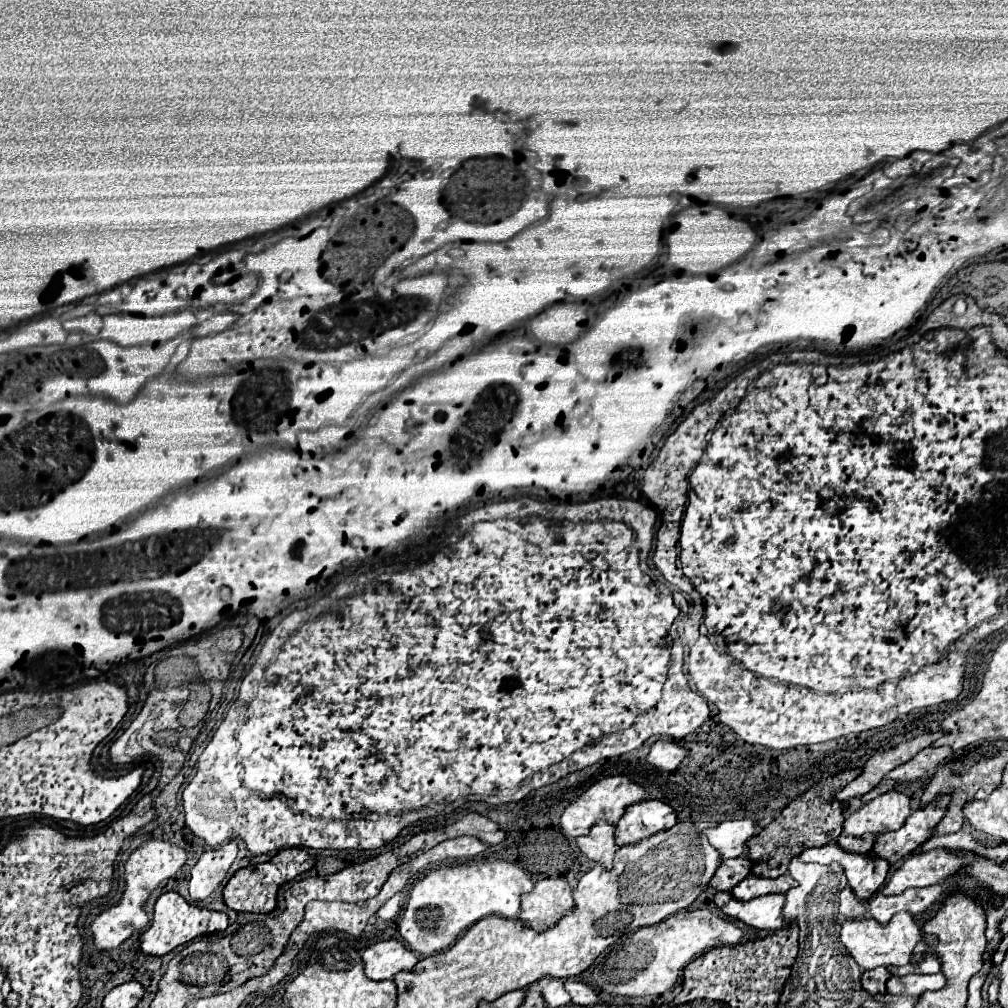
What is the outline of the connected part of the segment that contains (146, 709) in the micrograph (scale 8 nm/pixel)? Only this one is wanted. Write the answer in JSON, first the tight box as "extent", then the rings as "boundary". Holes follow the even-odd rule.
{"extent":[109,686,199,794],"boundary":[[[183,686],[181,688],[165,688],[165,690],[151,690],[147,694],[147,700],[141,708],[141,712],[137,714],[137,718],[131,722],[129,728],[111,744],[109,748],[109,760],[113,764],[133,764],[139,758],[139,750],[147,750],[145,756],[153,754],[161,760],[161,778],[157,784],[157,794],[161,792],[161,788],[181,770],[185,754],[189,752],[193,738],[199,734],[199,728],[195,730],[187,730],[177,722],[177,714],[183,710],[187,698],[189,698],[191,686]],[[166,726],[181,726],[179,730],[166,730]]]}

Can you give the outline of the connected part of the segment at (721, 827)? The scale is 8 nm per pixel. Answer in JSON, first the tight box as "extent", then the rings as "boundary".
{"extent":[705,818,757,860],"boundary":[[[743,818],[743,820],[729,820],[721,822],[713,828],[705,830],[709,844],[719,852],[719,860],[727,858],[737,858],[745,852],[745,842],[757,834],[757,826],[753,820]]]}

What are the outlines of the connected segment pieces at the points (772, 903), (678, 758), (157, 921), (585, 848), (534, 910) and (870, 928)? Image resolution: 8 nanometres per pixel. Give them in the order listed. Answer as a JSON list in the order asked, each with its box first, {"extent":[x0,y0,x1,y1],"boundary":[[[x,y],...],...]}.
[{"extent":[715,892,785,932],"boundary":[[[719,892],[715,896],[717,908],[723,910],[727,916],[737,918],[757,930],[769,930],[769,932],[783,928],[783,914],[781,914],[783,902],[785,894],[769,894],[747,902],[735,900],[729,892]]]},{"extent":[647,740,687,770],"boundary":[[[657,740],[649,754],[647,754],[647,762],[659,770],[675,770],[683,760],[685,760],[687,752],[685,748],[681,748],[677,742],[669,742],[669,740]]]},{"extent":[139,892,227,956],"boundary":[[[165,892],[159,896],[159,900],[155,902],[155,914],[153,914],[153,922],[151,926],[139,936],[141,942],[141,950],[145,954],[153,954],[153,956],[163,956],[167,952],[171,952],[173,948],[177,948],[183,942],[189,942],[193,938],[201,938],[205,934],[213,934],[213,932],[223,932],[227,928],[227,914],[225,912],[217,912],[217,910],[207,910],[203,906],[197,904],[189,904],[183,896],[179,896],[177,892]]]},{"extent":[577,822,617,870],"boundary":[[[597,822],[595,826],[591,826],[591,832],[587,836],[577,838],[577,846],[589,860],[601,862],[607,870],[611,870],[613,868],[613,854],[617,850],[613,832],[615,832],[613,824]]]},{"extent":[519,878,571,930],"boundary":[[[543,878],[529,894],[521,896],[519,920],[533,930],[543,930],[553,926],[561,918],[561,914],[571,908],[571,886],[561,878]]]},{"extent":[841,912,921,970],"boundary":[[[907,912],[895,914],[887,924],[879,924],[875,918],[867,918],[867,920],[847,920],[841,926],[843,946],[863,970],[873,970],[877,966],[905,966],[919,940],[921,930],[915,918]]]}]

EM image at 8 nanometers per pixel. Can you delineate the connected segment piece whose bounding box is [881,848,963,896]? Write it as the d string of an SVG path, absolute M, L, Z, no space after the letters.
M947 848L909 854L883 886L883 894L903 894L907 888L923 888L943 882L963 866L963 856Z

